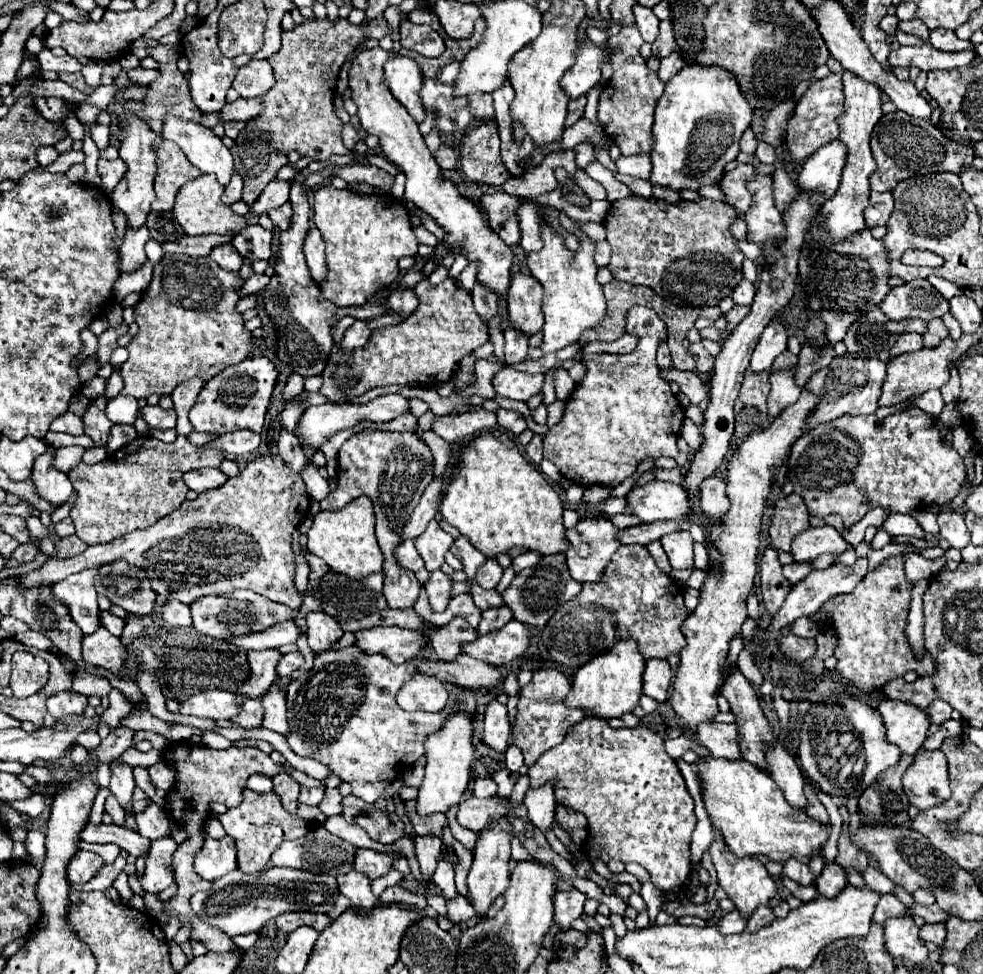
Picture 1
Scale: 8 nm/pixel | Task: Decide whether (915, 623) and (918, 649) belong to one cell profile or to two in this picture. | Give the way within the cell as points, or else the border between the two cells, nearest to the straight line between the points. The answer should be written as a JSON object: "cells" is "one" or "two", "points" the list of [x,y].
{"cells":"one","points":[[915,636]]}

